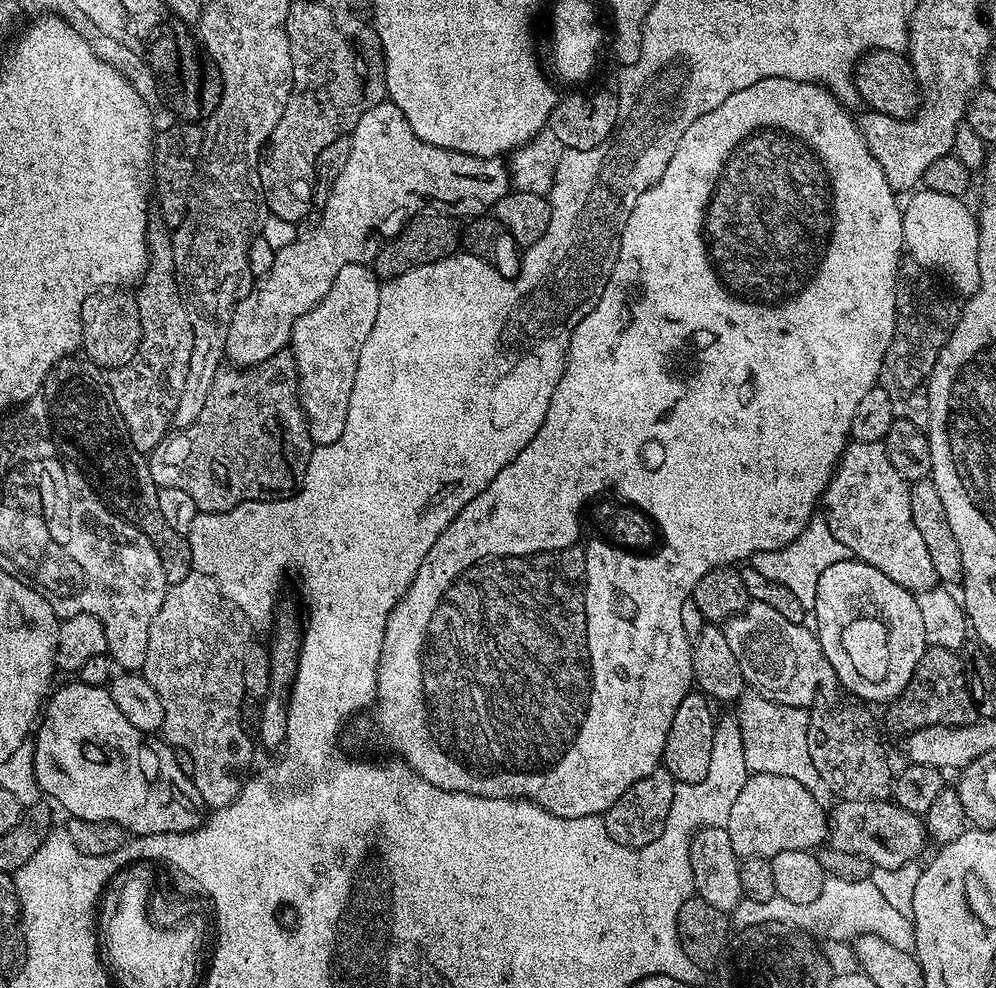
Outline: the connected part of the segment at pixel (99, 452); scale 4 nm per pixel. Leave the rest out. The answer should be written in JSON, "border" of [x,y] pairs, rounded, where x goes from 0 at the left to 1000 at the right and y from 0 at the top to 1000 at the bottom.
{"border":[[[66,360],[54,369],[44,384],[42,400],[48,408],[50,433],[54,441],[56,437],[59,456],[84,479],[88,489],[96,495],[97,502],[117,522],[123,522],[139,536],[143,536],[147,545],[151,545],[155,557],[159,557],[167,589],[170,592],[178,591],[183,589],[183,585],[194,582],[188,541],[175,536],[175,532],[163,524],[163,516],[159,516],[161,495],[155,484],[151,484],[151,472],[146,459],[140,457],[131,447],[106,378],[88,361]]]}

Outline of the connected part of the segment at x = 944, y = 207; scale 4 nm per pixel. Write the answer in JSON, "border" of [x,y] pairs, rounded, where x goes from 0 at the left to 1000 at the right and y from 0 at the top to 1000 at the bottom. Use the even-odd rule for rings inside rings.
{"border":[[[933,190],[917,193],[911,202],[912,207],[909,205],[906,211],[911,258],[947,284],[957,297],[965,296],[968,302],[978,299],[984,293],[980,215],[972,212],[965,199],[938,196],[938,192]]]}

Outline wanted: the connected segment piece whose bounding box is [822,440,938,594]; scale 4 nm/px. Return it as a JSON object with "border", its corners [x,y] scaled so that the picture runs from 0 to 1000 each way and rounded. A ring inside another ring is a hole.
{"border":[[[855,445],[843,461],[839,479],[833,484],[831,495],[827,498],[825,521],[833,532],[833,540],[837,540],[837,545],[841,545],[841,549],[849,553],[851,560],[858,566],[878,573],[878,577],[886,577],[890,585],[898,585],[902,593],[921,601],[941,594],[942,584],[938,569],[934,569],[934,557],[930,557],[930,545],[926,545],[926,536],[918,532],[918,524],[914,520],[915,499],[913,487],[908,486],[902,476],[898,476],[887,448]]]}

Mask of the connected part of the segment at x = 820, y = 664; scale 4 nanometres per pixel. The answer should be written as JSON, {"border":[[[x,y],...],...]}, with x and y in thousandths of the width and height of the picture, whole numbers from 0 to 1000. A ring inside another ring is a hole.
{"border":[[[752,610],[747,618],[731,627],[726,637],[733,659],[741,666],[748,693],[777,711],[814,718],[823,695],[836,687],[835,675],[818,639],[793,630],[793,626],[785,626],[777,613]]]}

